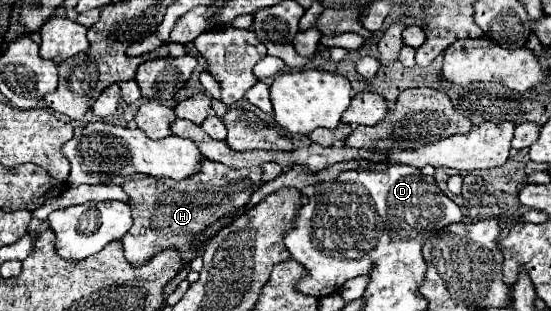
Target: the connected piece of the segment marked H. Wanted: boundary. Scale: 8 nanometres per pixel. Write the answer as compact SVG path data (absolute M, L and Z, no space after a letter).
M203 159L201 171L183 181L173 179L153 179L137 177L127 179L123 191L131 197L129 205L133 211L133 227L121 239L125 257L133 265L143 265L155 253L167 247L177 247L185 251L191 237L207 229L213 221L231 215L237 207L247 205L253 191L261 187L261 167L249 169L229 169L217 161Z

